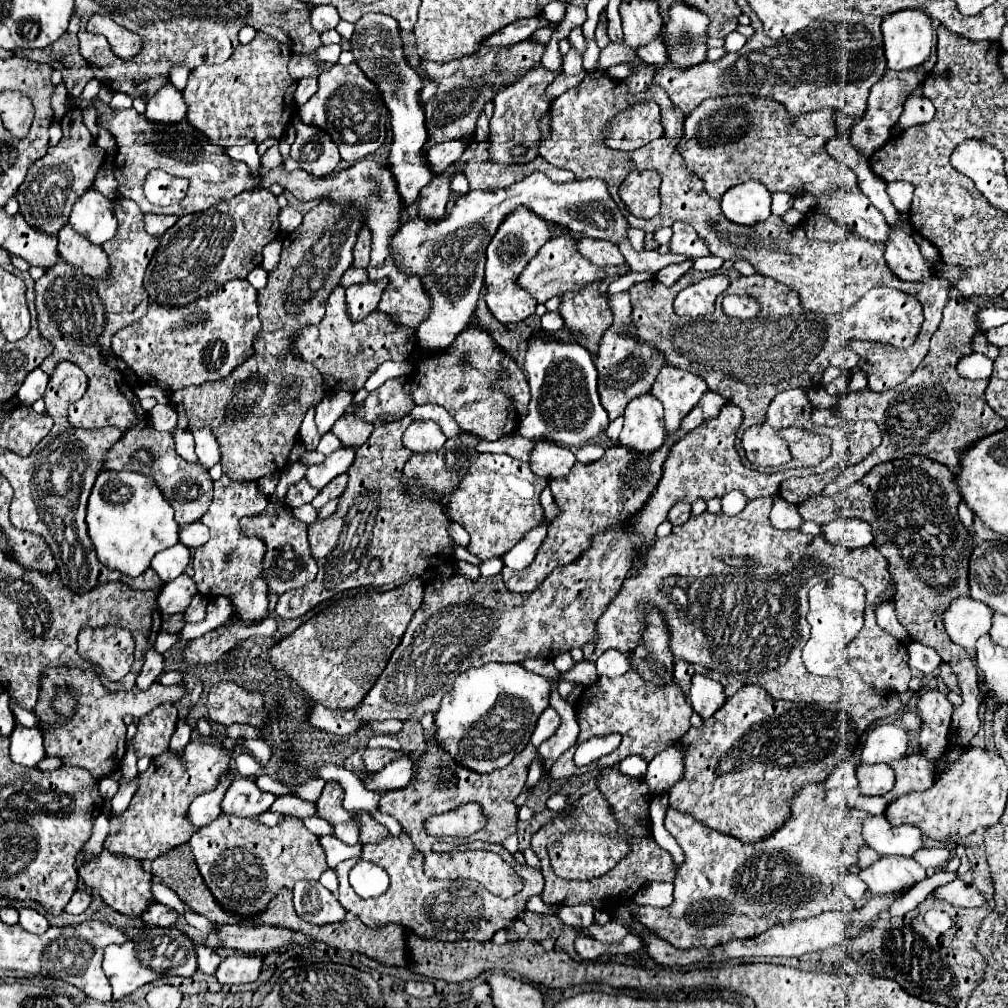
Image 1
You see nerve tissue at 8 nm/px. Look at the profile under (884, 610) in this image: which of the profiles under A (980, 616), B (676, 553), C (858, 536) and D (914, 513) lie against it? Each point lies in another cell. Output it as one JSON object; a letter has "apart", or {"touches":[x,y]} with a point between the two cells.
{"A":"apart","B":{"touches":[882,627]},"C":"apart","D":{"touches":[900,621]}}

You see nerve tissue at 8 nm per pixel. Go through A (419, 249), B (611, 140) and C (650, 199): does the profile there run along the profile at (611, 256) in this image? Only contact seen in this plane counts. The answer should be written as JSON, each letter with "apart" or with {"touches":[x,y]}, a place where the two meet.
{"A":{"touches":[607,241]},"B":"apart","C":"apart"}

